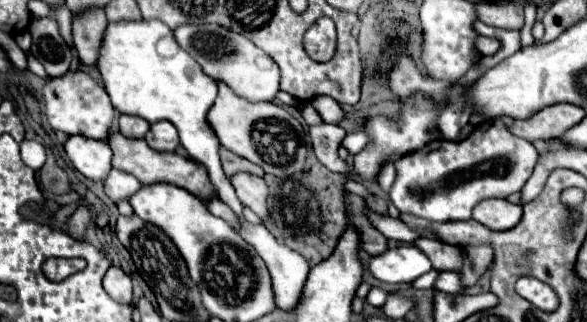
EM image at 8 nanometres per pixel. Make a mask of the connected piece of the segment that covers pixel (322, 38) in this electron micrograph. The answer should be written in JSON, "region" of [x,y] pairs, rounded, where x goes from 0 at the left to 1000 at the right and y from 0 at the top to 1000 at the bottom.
{"region":[[[545,56],[518,106],[518,155],[535,193],[555,193],[572,155],[572,87],[562,56]]]}

